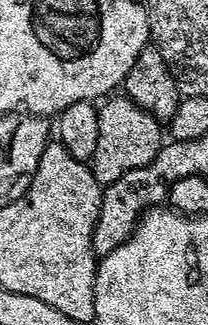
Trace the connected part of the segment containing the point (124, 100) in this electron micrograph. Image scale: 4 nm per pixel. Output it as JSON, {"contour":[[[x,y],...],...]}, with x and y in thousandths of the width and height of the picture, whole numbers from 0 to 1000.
{"contour":[[[563,292],[510,305],[481,323],[466,348],[476,437],[457,449],[438,514],[447,542],[490,572],[591,548],[591,535],[611,535],[620,523],[668,523],[688,511],[707,511],[755,483],[760,468],[784,452],[784,428],[774,431],[774,406],[784,418],[779,372],[750,369],[726,351],[692,345],[615,295]]]}

